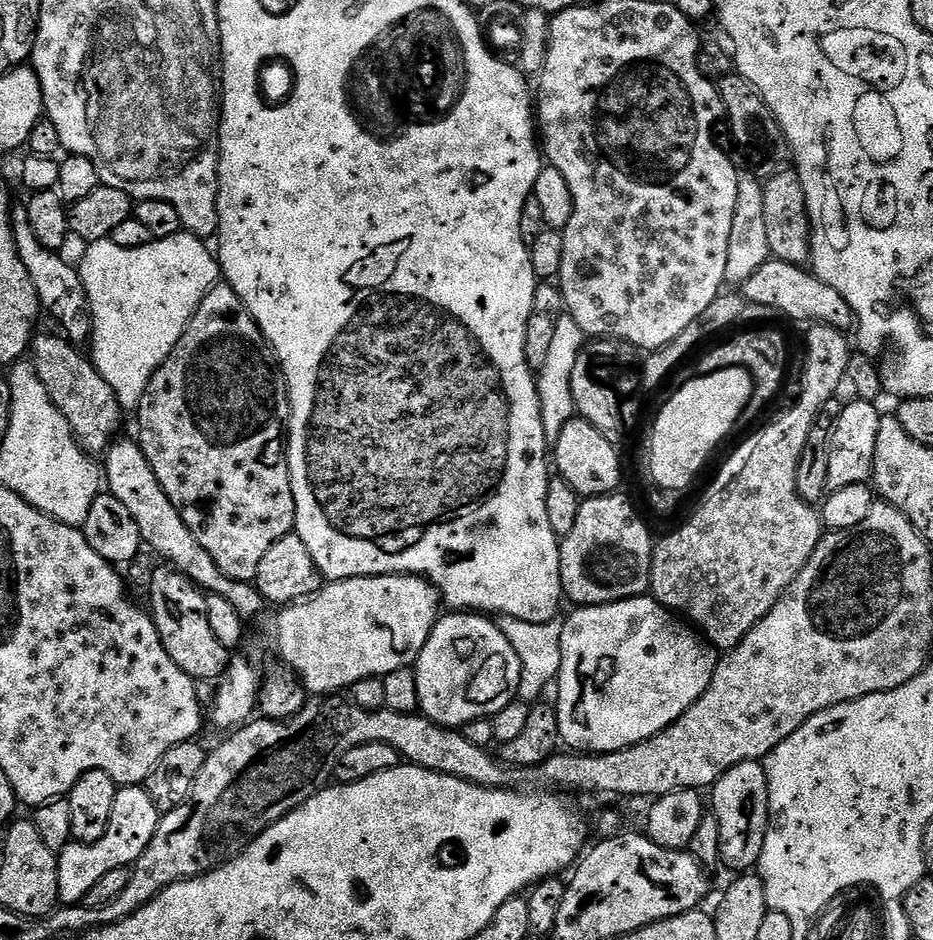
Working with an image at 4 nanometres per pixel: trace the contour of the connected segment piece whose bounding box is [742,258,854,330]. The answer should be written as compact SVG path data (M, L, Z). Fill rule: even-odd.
M769 258L750 278L746 278L742 285L742 295L747 303L773 307L781 317L789 316L792 320L828 324L831 328L841 330L851 329L854 324L852 308L846 298L842 298L834 286L826 286L826 282L799 264Z

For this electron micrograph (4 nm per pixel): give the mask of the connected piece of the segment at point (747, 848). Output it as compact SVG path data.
M751 760L726 770L726 774L718 777L712 785L710 795L710 808L718 818L722 833L720 858L723 867L733 868L736 874L755 869L768 833L768 779L763 763Z

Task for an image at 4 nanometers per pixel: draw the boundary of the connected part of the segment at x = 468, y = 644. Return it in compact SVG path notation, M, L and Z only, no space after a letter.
M456 610L447 616L441 615L432 628L426 646L422 646L420 657L415 662L414 671L418 682L420 712L443 728L463 729L475 720L487 720L498 714L517 699L520 690L520 659L510 644L510 638L502 634L495 619L479 612Z

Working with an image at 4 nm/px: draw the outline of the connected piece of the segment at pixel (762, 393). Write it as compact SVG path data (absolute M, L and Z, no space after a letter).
M744 332L710 349L705 356L698 357L694 372L695 375L705 376L727 368L744 368L752 376L752 397L743 414L745 421L752 420L779 394L784 384L784 371L788 368L788 344L780 332Z

